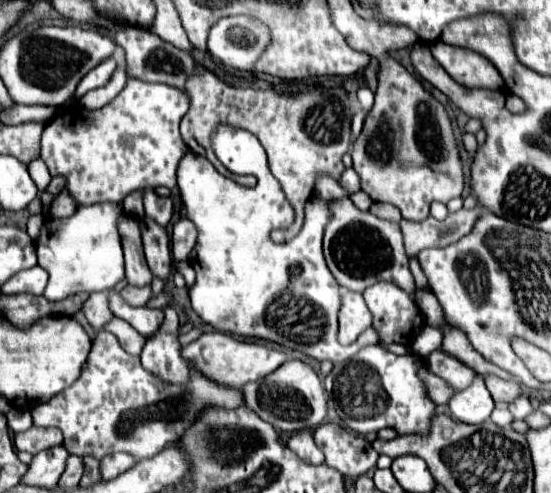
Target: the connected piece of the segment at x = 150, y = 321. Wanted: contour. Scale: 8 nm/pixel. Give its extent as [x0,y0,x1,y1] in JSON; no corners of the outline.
[110,291,164,337]

